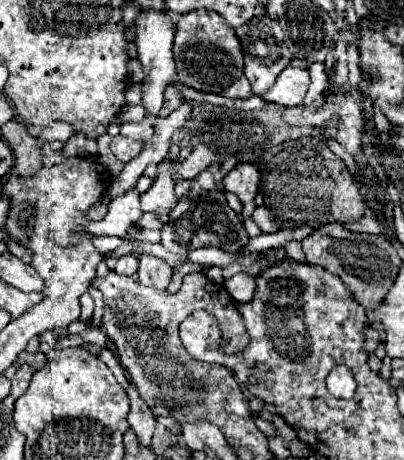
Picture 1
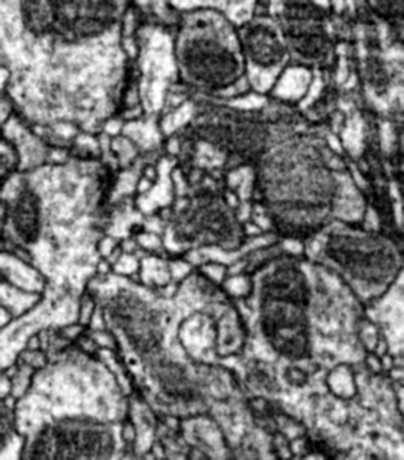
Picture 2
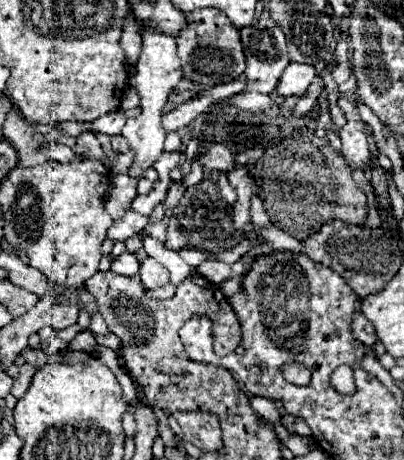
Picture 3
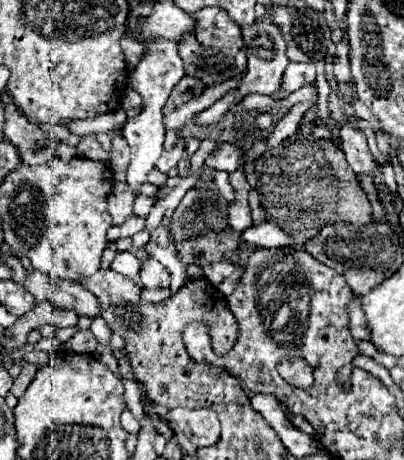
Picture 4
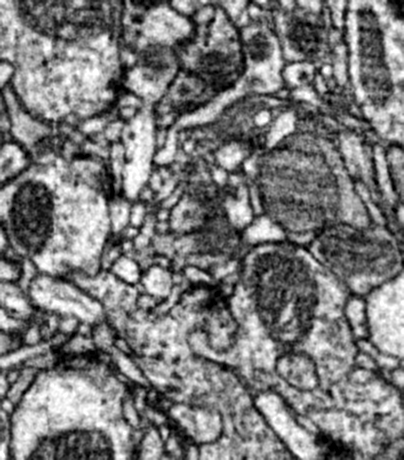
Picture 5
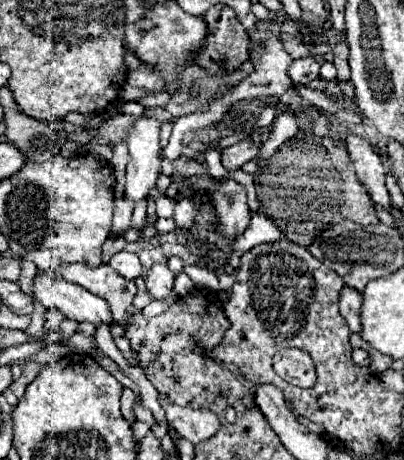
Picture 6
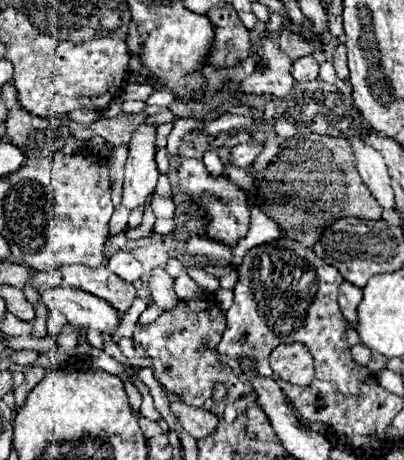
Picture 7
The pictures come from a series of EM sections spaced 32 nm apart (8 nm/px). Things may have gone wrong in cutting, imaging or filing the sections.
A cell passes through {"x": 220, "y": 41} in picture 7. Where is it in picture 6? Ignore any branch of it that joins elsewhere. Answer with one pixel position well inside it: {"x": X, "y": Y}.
{"x": 228, "y": 48}

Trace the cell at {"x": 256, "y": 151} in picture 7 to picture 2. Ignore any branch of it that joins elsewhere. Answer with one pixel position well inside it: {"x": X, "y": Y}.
{"x": 208, "y": 157}

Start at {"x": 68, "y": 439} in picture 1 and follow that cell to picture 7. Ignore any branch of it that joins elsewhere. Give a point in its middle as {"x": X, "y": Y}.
{"x": 78, "y": 443}

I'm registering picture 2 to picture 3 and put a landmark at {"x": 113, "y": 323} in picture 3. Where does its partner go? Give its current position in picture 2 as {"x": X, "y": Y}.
{"x": 113, "y": 323}

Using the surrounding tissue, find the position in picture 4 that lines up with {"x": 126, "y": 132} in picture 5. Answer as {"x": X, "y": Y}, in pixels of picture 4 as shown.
{"x": 131, "y": 131}

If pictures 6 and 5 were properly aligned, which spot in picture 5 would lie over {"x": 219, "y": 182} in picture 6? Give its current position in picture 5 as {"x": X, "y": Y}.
{"x": 218, "y": 180}

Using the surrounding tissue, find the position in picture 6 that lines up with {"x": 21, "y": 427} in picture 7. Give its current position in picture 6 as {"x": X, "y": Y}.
{"x": 20, "y": 420}

